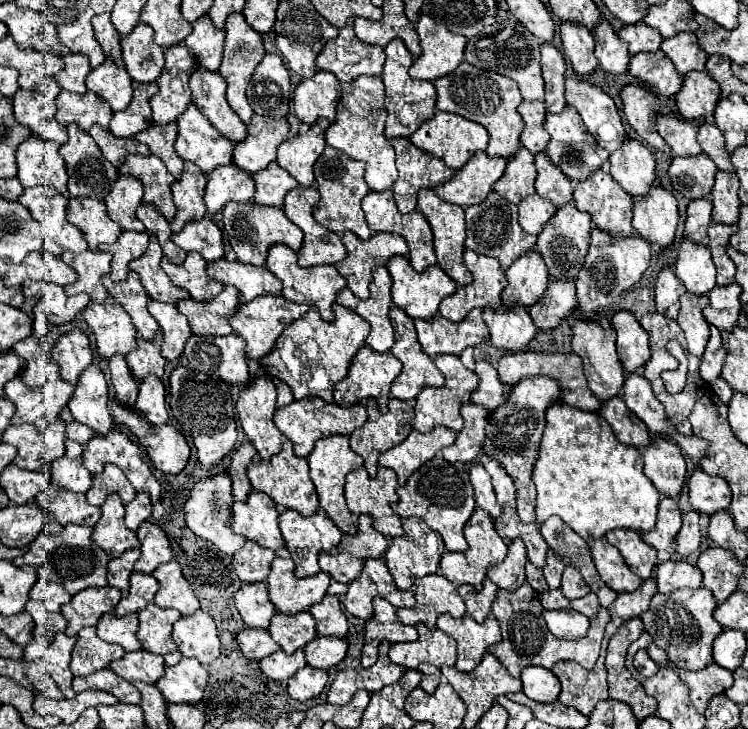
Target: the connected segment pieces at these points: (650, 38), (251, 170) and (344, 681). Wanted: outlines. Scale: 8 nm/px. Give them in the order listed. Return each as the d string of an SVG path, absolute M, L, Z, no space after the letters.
M632 24L618 30L620 40L628 44L628 52L634 56L638 52L656 52L662 44L662 36L646 24Z
M256 114L248 124L246 140L234 146L234 164L242 172L252 176L276 160L278 146L286 140L288 140L286 118L274 120Z
M386 640L380 642L380 656L372 668L340 670L328 690L328 704L344 706L358 690L366 690L372 694L376 690L382 690L384 686L394 684L404 674L404 668L388 658L388 648L390 644Z

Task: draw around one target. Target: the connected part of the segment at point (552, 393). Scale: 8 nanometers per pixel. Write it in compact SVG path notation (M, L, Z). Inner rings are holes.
M536 376L536 378L524 378L518 382L508 396L508 400L498 406L486 426L486 438L484 438L484 454L490 458L496 458L504 470L512 476L514 486L516 486L516 502L518 502L518 516L524 518L536 518L534 508L536 508L536 488L530 478L532 466L536 462L538 446L544 434L544 412L550 404L554 404L560 398L560 386L546 376Z

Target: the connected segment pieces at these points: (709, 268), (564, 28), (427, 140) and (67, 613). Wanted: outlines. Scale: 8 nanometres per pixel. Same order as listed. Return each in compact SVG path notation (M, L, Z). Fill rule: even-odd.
M684 240L680 244L676 276L684 282L686 290L704 296L716 286L716 268L710 258L710 250L706 246Z
M562 22L560 40L564 54L570 58L572 68L578 76L588 76L596 70L598 60L594 56L594 40L584 26Z
M436 112L434 118L430 118L428 122L424 122L412 136L410 136L412 144L418 146L420 150L444 160L444 164L452 170L460 170L460 166L464 166L464 162L468 162L468 158L472 158L472 154L476 154L478 150L486 150L488 146L488 132L484 126L466 120L462 116L450 114L450 112Z
M86 588L78 592L68 604L62 606L62 616L68 622L64 630L68 636L76 636L84 626L96 626L98 618L112 612L120 602L120 590L116 588Z

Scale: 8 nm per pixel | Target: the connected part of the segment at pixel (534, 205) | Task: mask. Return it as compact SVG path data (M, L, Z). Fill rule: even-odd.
M538 194L528 196L528 198L518 206L520 226L522 226L528 234L538 234L538 232L542 230L542 226L552 218L552 214L556 214L554 204L548 202L546 198L540 198Z

